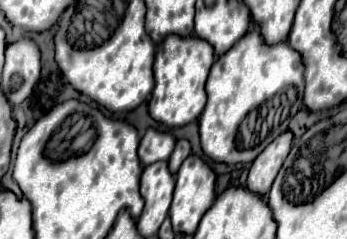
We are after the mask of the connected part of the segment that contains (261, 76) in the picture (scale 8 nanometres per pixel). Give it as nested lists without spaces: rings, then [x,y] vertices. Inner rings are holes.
[[[253,26],[251,34],[247,34],[243,42],[235,42],[235,46],[231,46],[231,50],[223,54],[223,58],[217,56],[217,60],[211,66],[209,80],[207,80],[207,104],[197,120],[203,152],[215,162],[227,162],[227,156],[235,150],[235,132],[239,128],[239,122],[247,116],[249,110],[263,104],[267,98],[273,98],[275,94],[279,94],[279,90],[283,92],[287,86],[303,88],[303,56],[297,50],[293,50],[287,42],[267,46],[259,34],[259,26]]]

